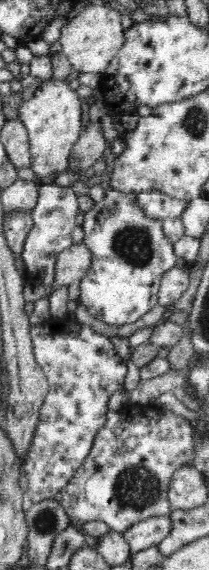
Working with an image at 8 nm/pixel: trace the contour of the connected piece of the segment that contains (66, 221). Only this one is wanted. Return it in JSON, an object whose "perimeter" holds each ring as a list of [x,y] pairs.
{"perimeter":[[[57,184],[39,185],[39,194],[35,208],[32,210],[34,226],[28,232],[23,246],[27,279],[51,286],[55,282],[55,266],[59,254],[74,244],[73,232],[76,227],[78,206],[78,186],[57,186]]]}

